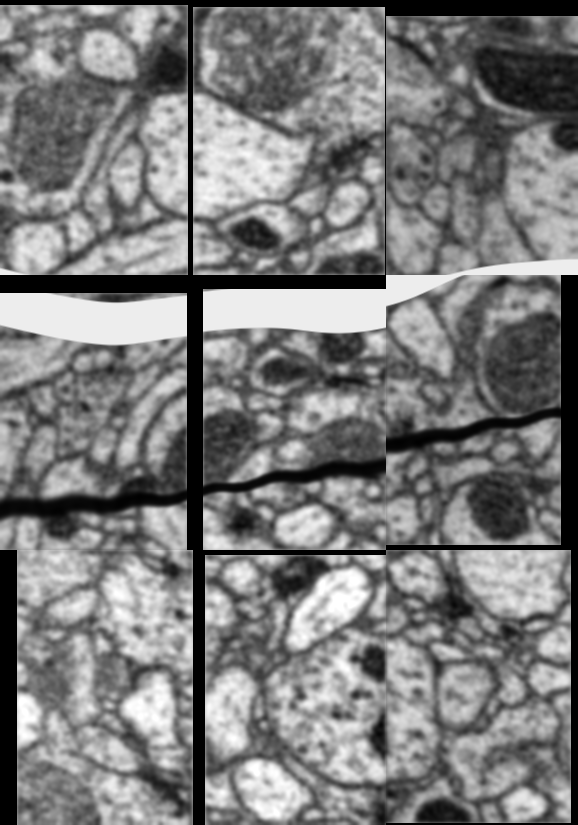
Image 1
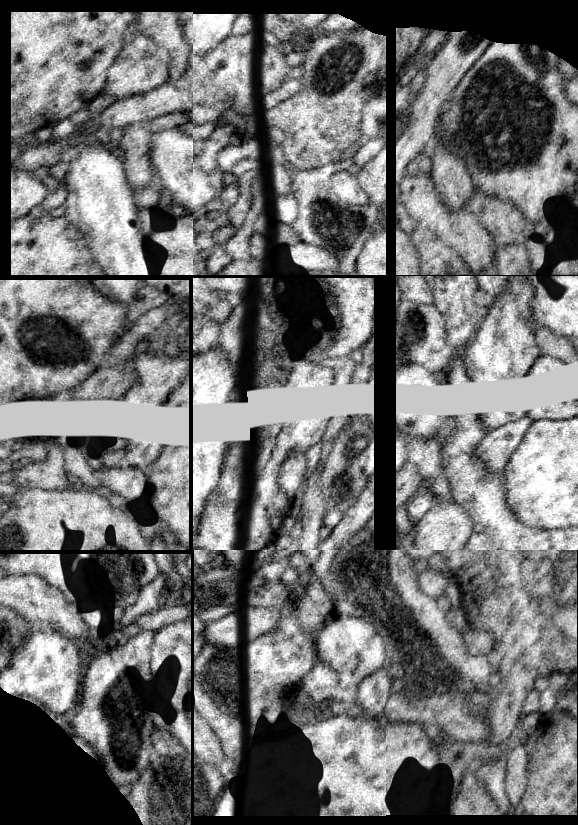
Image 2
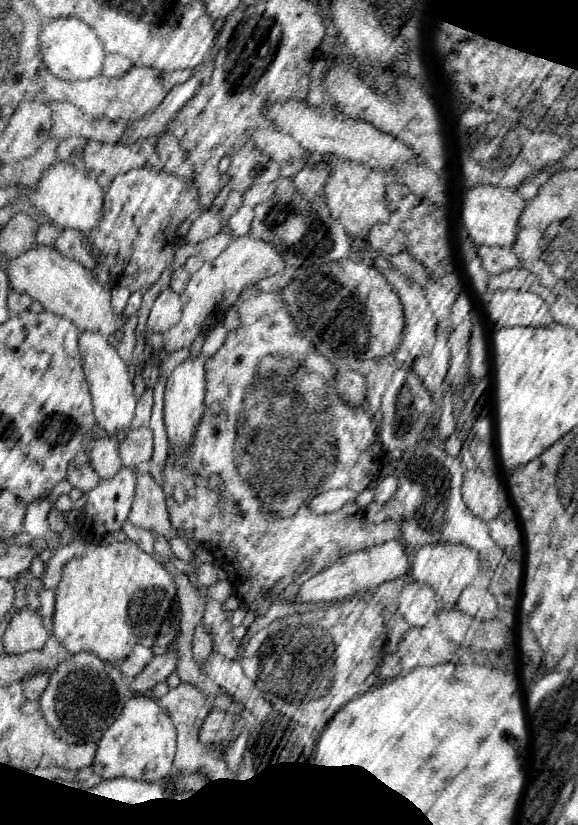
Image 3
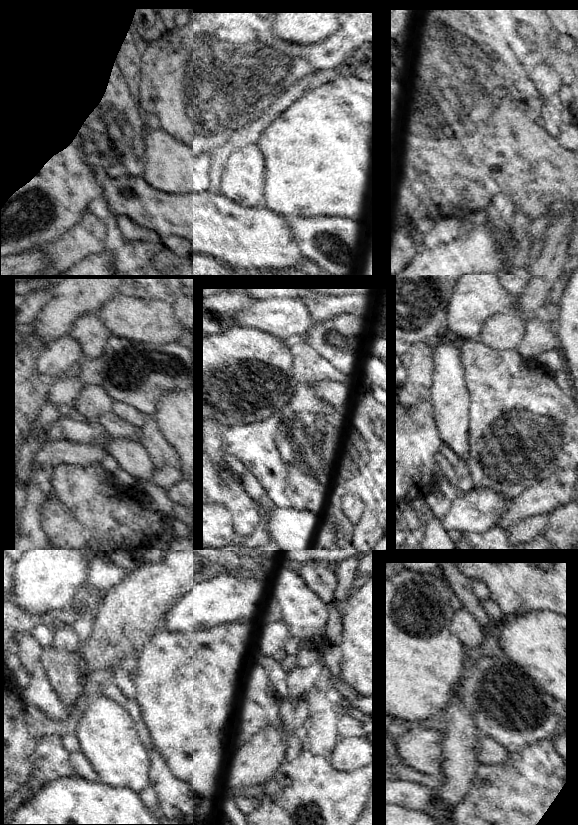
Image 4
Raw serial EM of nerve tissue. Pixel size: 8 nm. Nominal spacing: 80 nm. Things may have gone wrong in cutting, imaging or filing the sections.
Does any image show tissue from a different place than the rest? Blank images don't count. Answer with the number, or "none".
none

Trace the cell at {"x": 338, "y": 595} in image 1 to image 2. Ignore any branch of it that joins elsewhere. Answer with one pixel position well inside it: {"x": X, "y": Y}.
{"x": 99, "y": 203}

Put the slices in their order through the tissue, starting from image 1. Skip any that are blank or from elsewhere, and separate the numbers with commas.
1, 3, 4, 2

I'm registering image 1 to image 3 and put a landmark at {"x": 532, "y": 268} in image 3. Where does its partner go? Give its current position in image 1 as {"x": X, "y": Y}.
{"x": 80, "y": 186}

